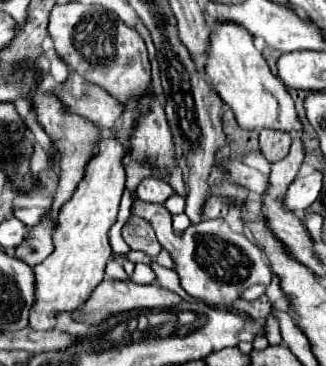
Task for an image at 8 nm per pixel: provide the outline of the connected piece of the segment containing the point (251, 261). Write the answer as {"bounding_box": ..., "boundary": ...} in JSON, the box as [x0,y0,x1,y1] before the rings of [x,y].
{"bounding_box":[131,199,273,305],"boundary":[[[135,199],[131,207],[131,215],[141,217],[147,223],[151,223],[159,243],[163,245],[163,249],[171,253],[173,261],[177,263],[175,271],[181,277],[181,287],[189,295],[205,303],[229,305],[235,299],[239,299],[241,291],[245,291],[247,287],[257,285],[257,283],[261,285],[271,283],[273,273],[263,261],[261,249],[255,243],[251,243],[243,233],[231,231],[225,219],[201,221],[197,225],[191,225],[183,233],[183,237],[177,237],[173,233],[172,215],[165,209],[165,205],[155,205],[155,203],[145,203],[141,199]]]}

